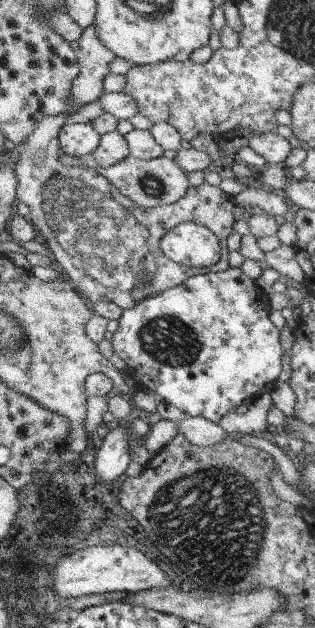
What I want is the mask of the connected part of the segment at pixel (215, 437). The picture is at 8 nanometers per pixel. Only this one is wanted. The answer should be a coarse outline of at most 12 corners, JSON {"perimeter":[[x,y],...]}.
{"perimeter":[[201,416],[175,423],[177,433],[196,446],[231,438],[222,423]]}

